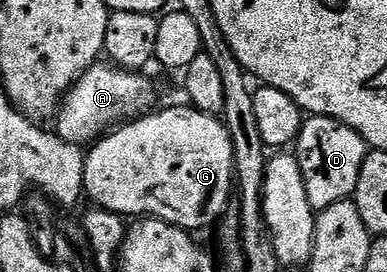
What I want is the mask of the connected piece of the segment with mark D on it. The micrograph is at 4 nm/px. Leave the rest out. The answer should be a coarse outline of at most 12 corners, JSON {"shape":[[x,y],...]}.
{"shape":[[327,117],[305,122],[299,152],[318,213],[351,200],[369,148]]}

